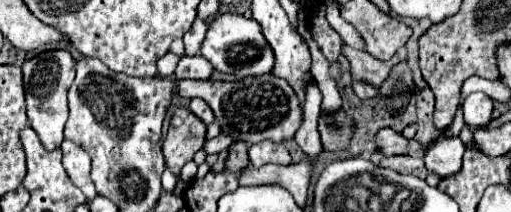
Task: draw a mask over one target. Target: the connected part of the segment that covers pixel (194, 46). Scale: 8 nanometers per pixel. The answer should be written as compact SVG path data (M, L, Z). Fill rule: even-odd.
M195 19L191 31L183 37L183 41L185 41L185 53L187 55L197 55L199 53L201 43L205 39L205 33L207 33L207 23L203 19Z

